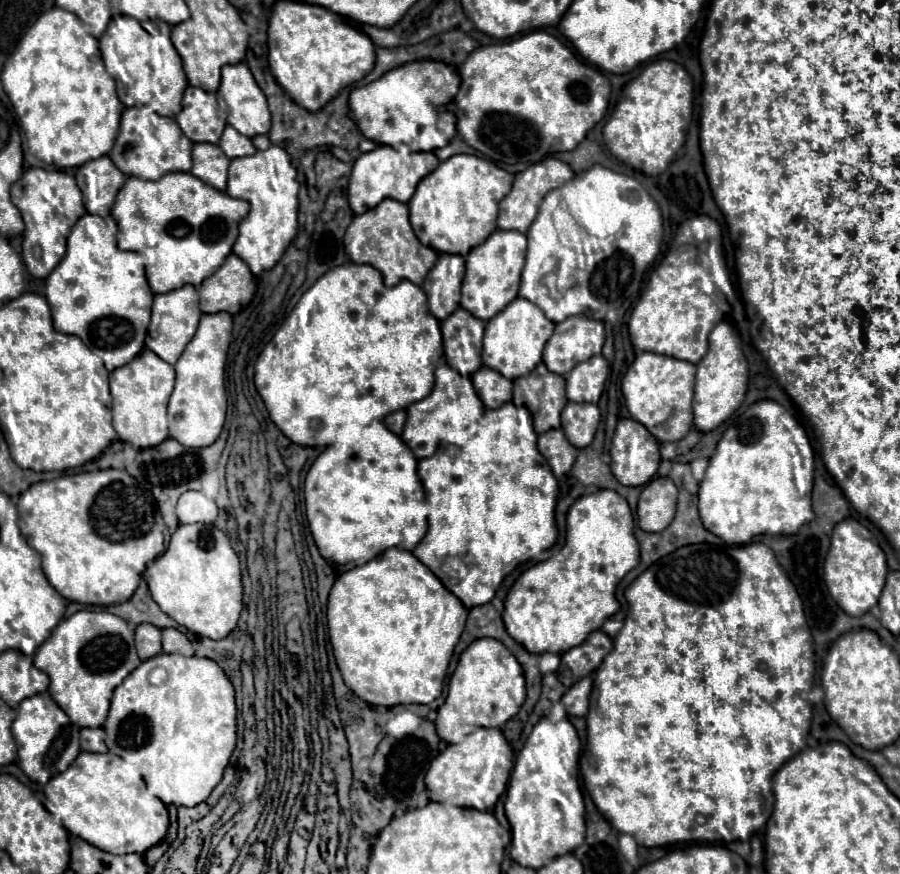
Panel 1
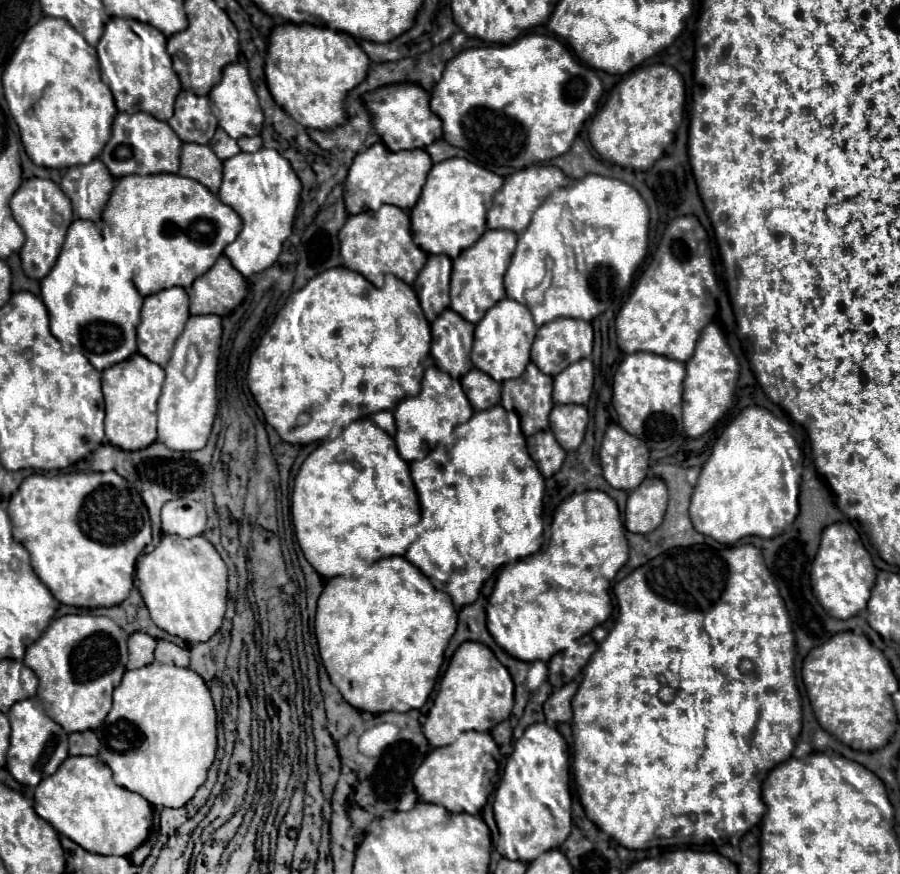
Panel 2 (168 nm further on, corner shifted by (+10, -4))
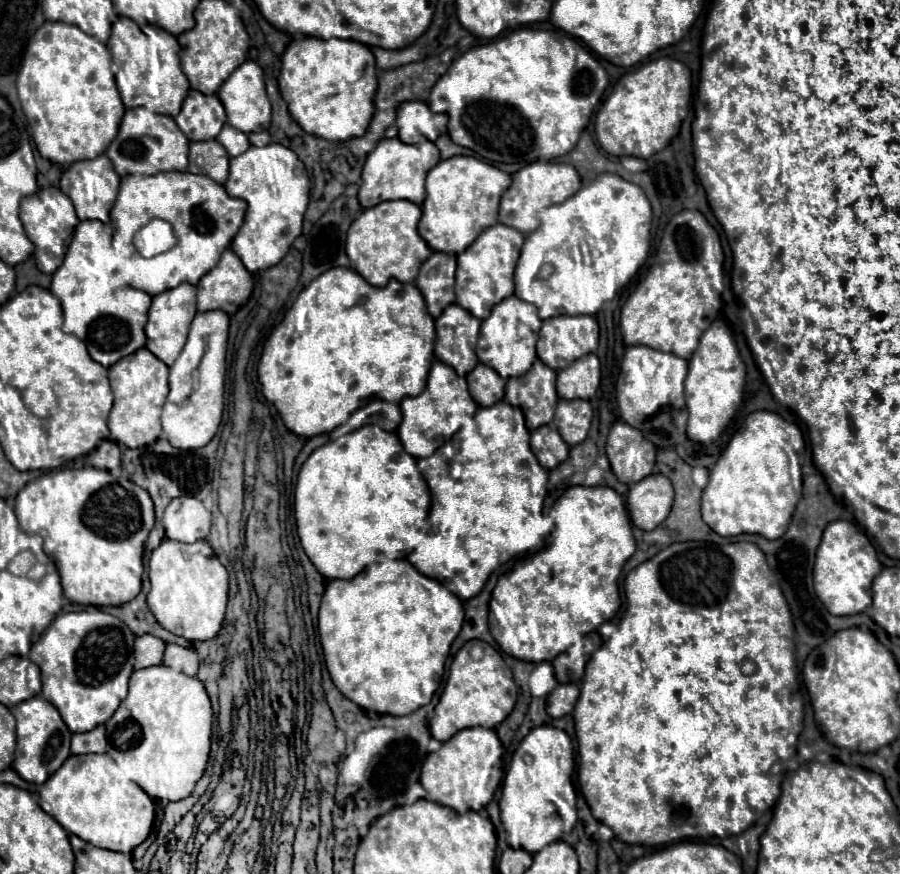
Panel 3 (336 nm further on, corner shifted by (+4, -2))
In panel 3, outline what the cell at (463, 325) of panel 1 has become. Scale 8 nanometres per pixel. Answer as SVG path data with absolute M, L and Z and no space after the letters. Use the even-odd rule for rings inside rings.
M451 304L435 320L435 356L453 366L459 376L467 376L479 364L475 356L481 320L471 316L459 304Z

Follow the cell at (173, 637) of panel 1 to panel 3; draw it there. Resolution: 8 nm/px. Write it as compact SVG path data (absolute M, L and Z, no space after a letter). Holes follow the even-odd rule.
M167 644L165 648L165 666L175 668L187 676L195 676L197 674L197 654L193 648L183 648L177 644Z

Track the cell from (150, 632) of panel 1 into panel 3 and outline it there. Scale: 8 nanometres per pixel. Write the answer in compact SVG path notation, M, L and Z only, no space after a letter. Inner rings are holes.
M145 634L135 640L135 668L149 668L157 666L163 662L163 652L165 652L165 642Z

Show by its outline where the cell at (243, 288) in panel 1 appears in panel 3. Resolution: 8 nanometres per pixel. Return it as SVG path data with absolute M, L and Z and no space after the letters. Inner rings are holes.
M231 248L221 254L219 264L197 284L197 312L223 310L229 316L247 302L253 280Z

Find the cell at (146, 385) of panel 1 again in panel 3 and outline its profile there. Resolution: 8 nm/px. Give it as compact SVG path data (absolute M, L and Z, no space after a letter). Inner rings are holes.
M139 348L131 356L125 356L109 368L109 380L115 400L107 424L113 442L125 444L127 448L141 448L153 444L161 436L161 408L169 392L167 376L167 364L163 364L157 356L151 356L147 348Z

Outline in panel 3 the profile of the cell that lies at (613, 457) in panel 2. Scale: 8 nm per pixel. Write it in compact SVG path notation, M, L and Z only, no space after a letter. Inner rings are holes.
M617 420L607 438L607 456L619 482L635 484L649 476L657 448L633 426Z

